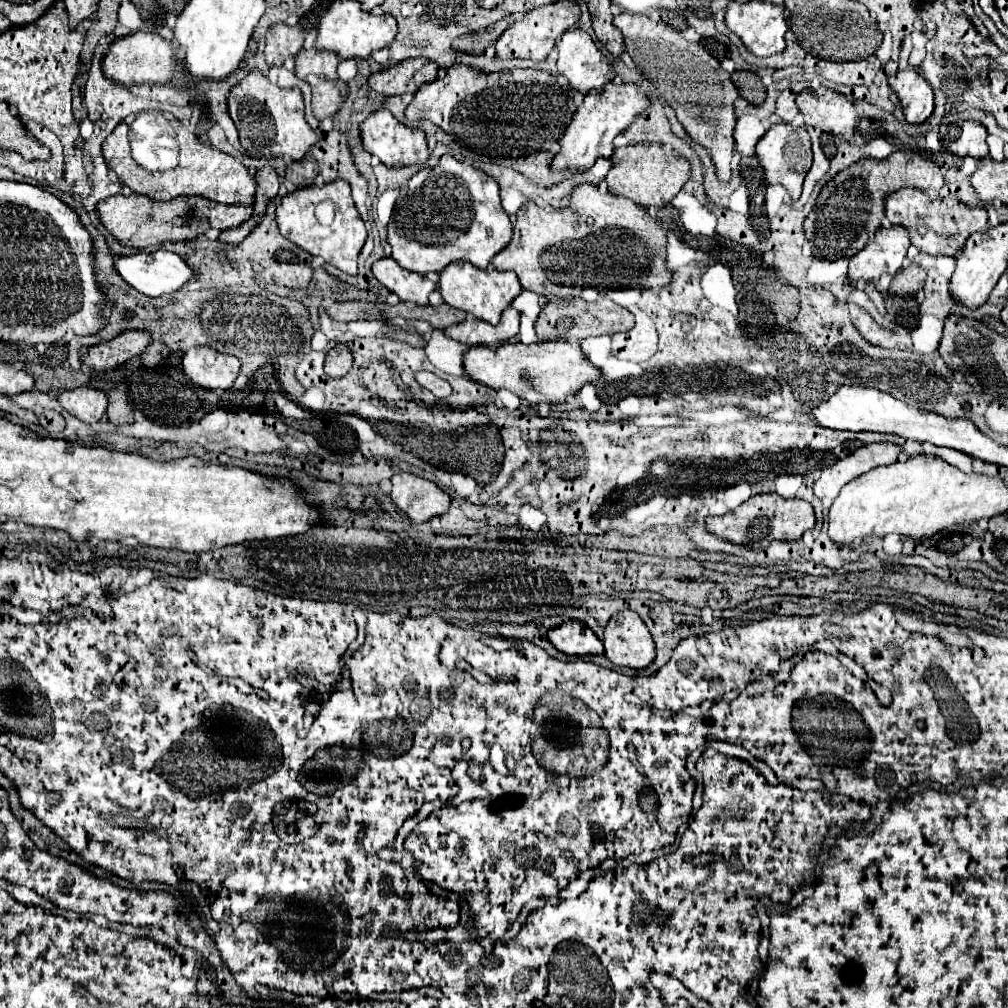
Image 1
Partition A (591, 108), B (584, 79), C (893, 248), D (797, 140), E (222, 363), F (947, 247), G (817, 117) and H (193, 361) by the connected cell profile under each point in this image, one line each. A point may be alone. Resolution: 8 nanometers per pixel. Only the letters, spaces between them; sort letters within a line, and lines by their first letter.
A
B
C
D
E H
F
G

